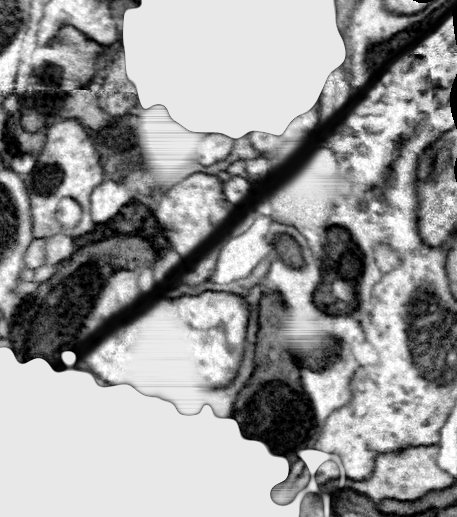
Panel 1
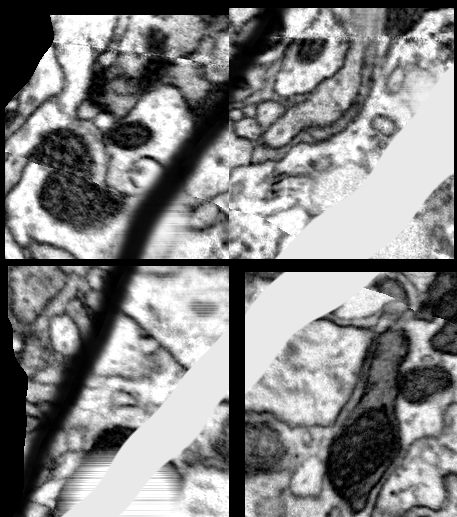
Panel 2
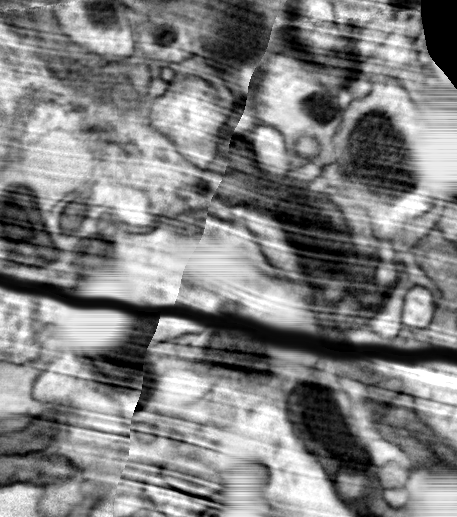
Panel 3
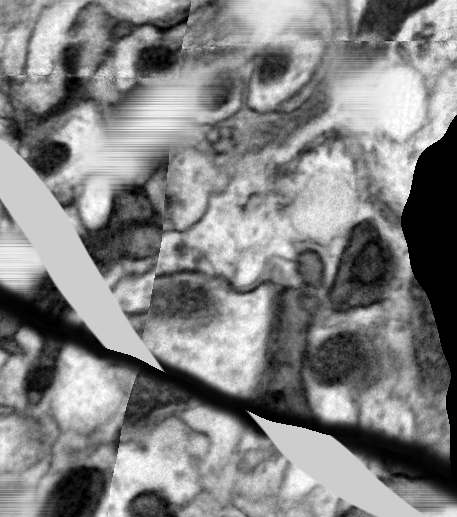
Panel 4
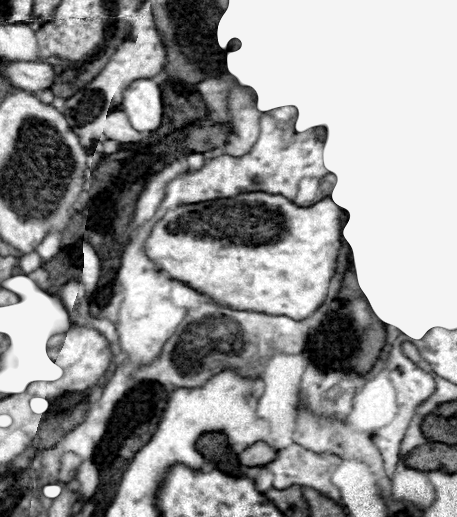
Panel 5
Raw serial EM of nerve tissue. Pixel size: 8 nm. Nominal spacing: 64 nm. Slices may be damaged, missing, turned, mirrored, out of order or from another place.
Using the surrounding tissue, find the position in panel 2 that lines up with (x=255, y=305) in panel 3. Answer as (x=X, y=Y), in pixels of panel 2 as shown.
(x=179, y=304)

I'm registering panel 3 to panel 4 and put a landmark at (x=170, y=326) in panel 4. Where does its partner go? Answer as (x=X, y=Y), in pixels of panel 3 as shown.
(x=198, y=302)

